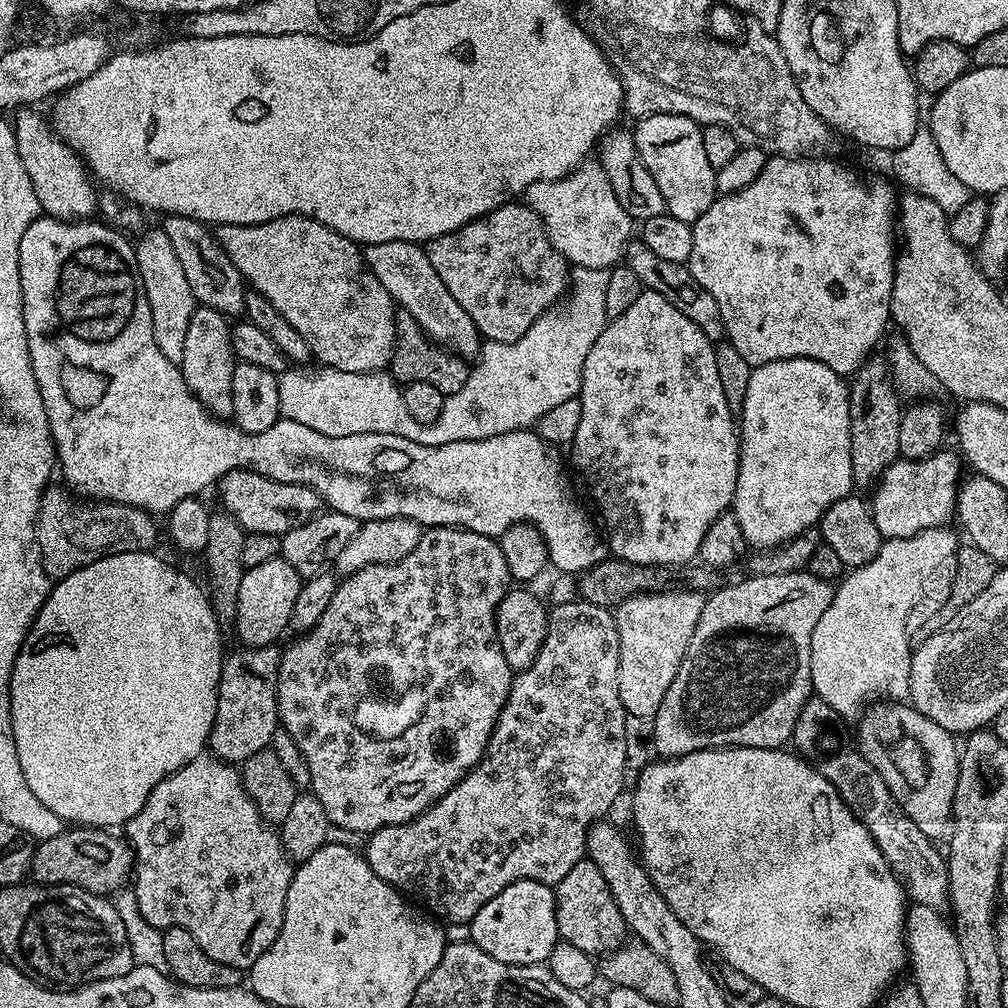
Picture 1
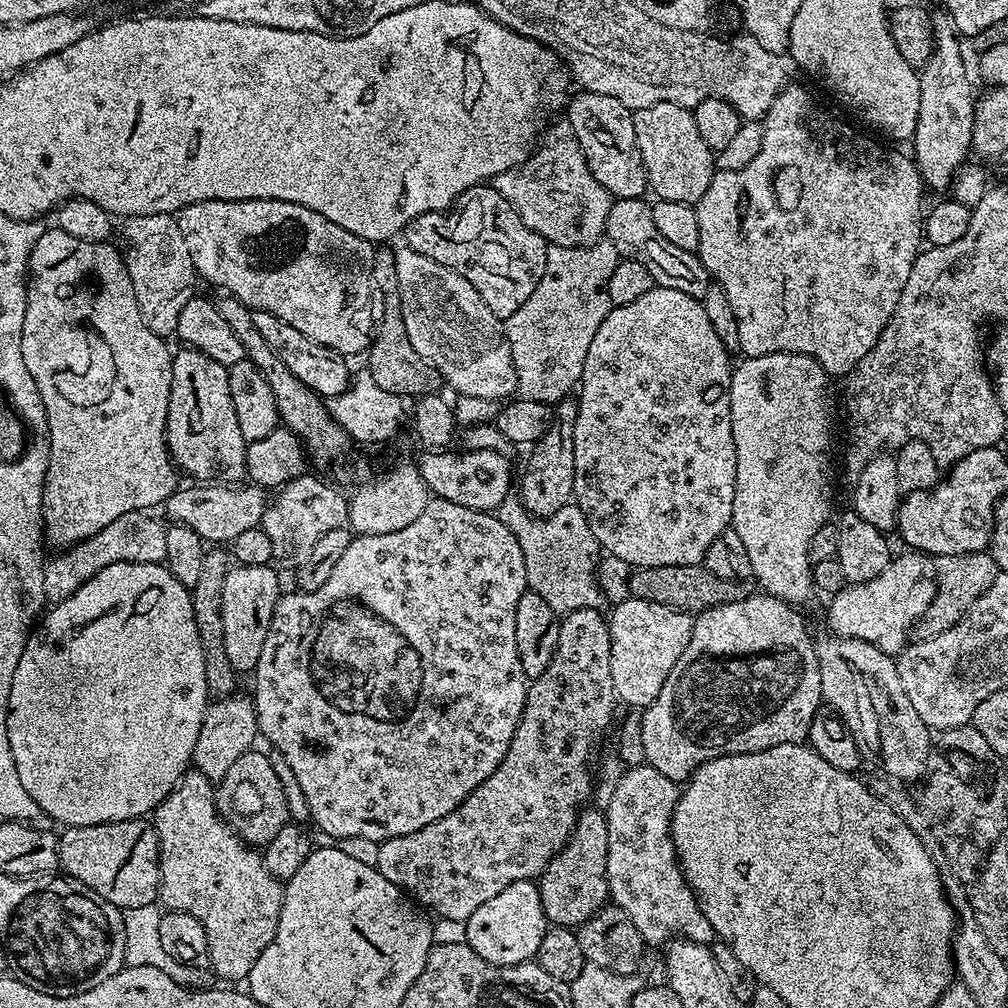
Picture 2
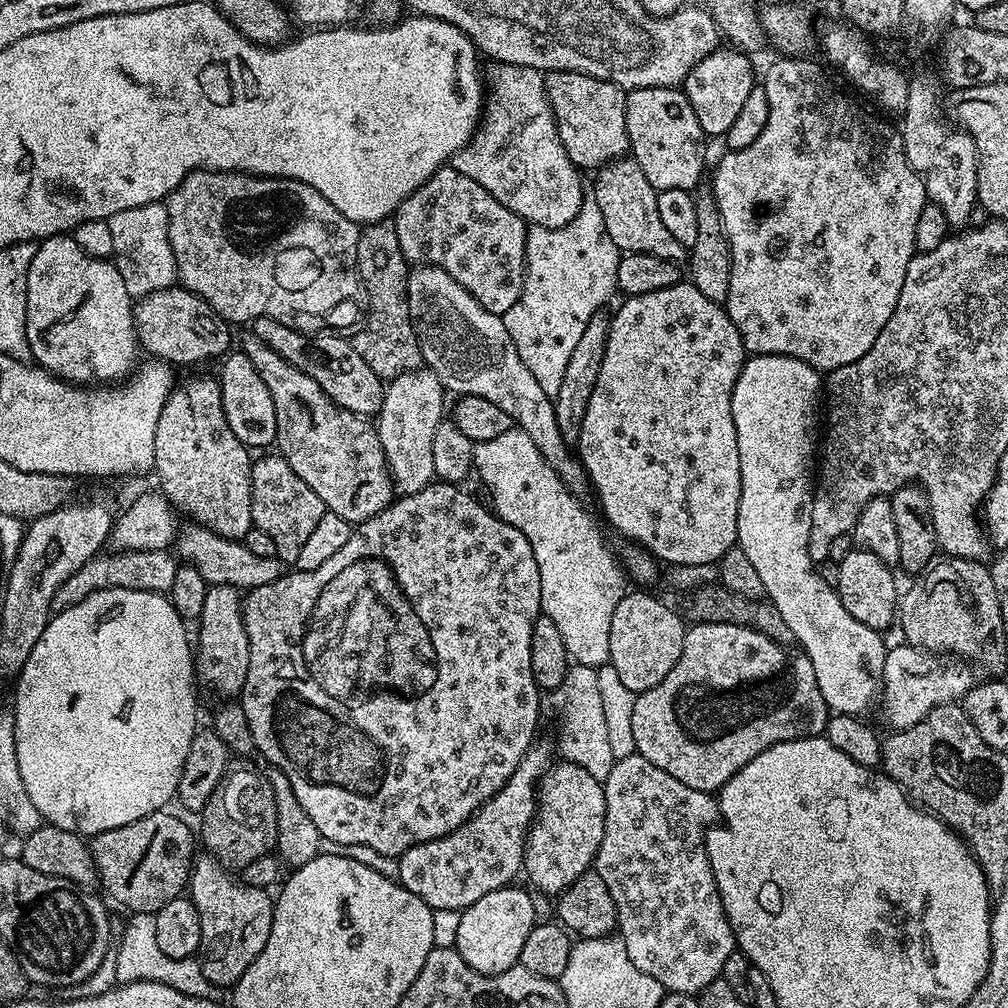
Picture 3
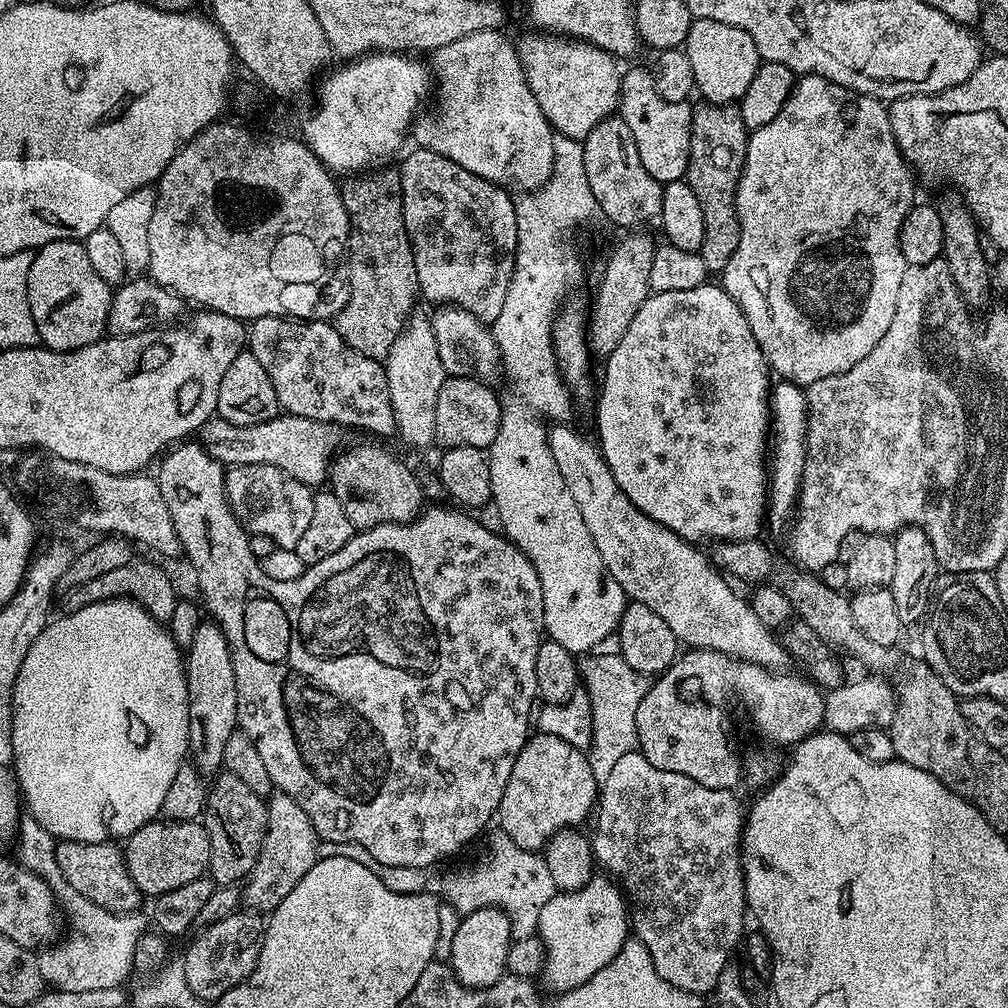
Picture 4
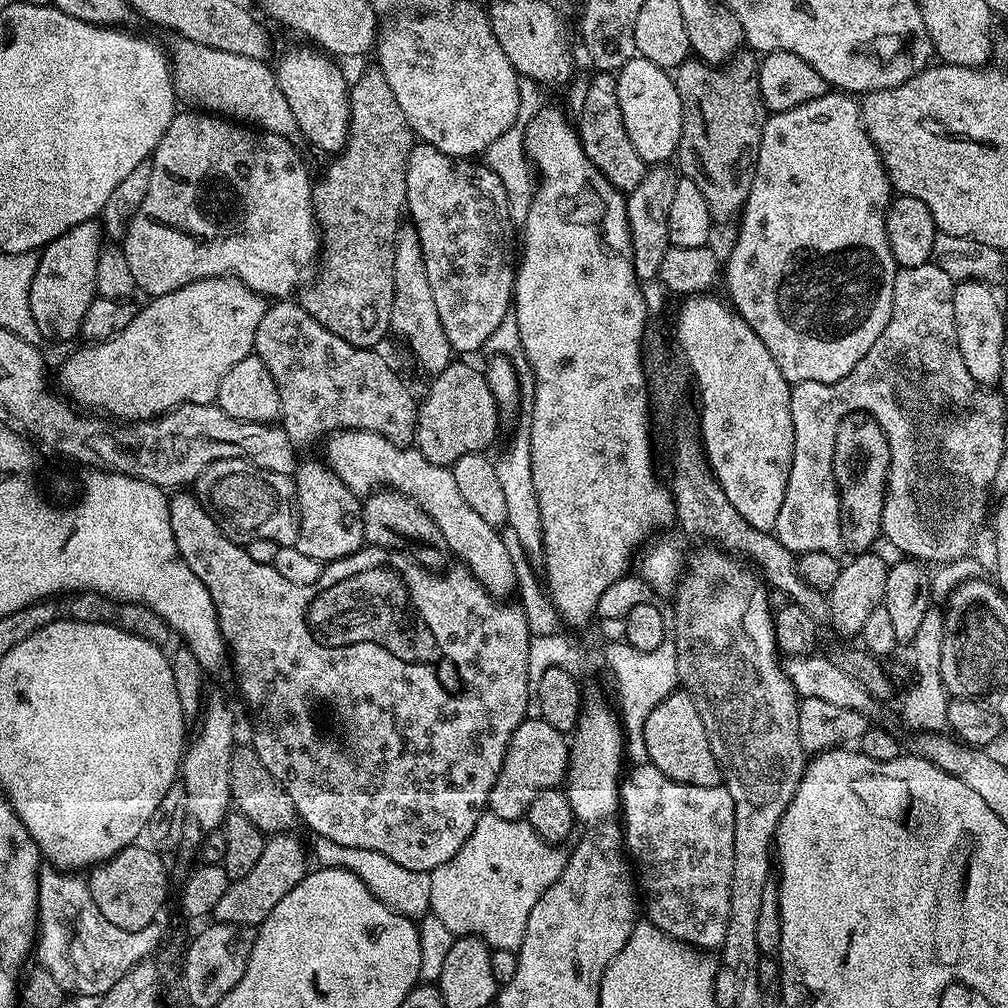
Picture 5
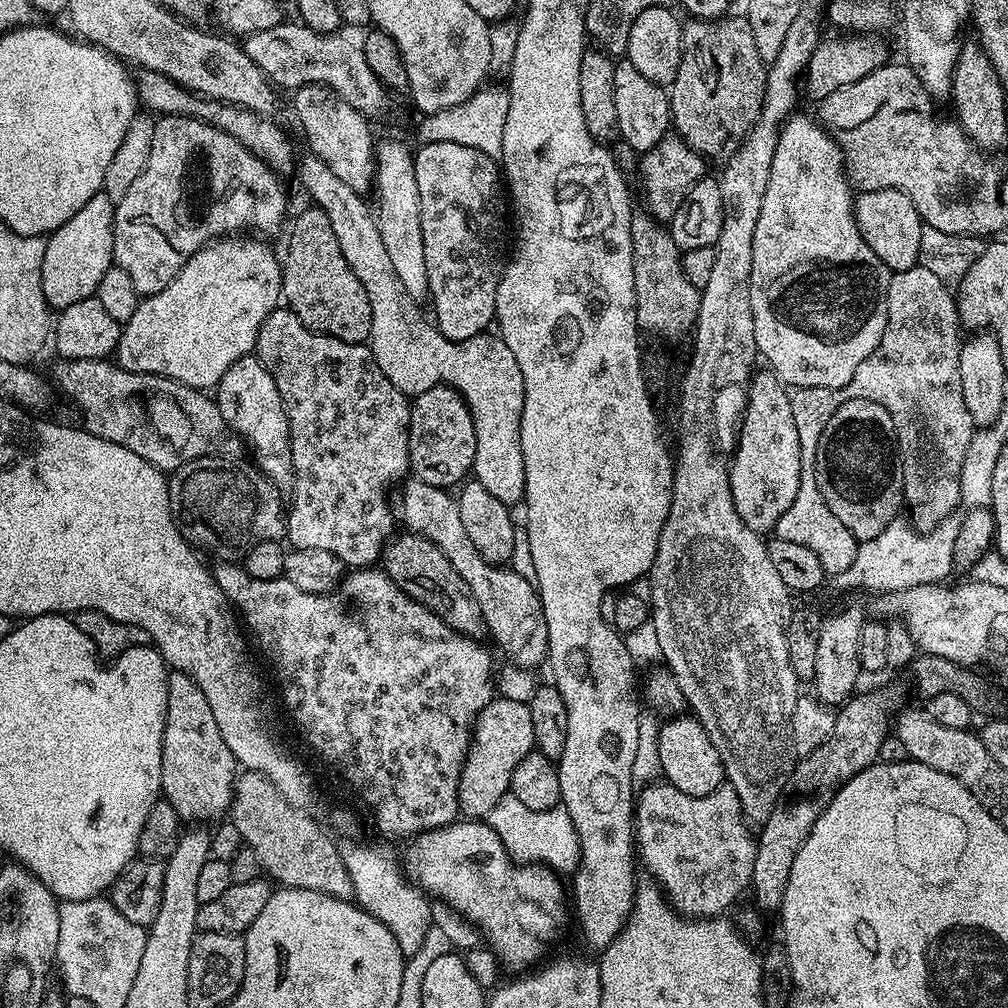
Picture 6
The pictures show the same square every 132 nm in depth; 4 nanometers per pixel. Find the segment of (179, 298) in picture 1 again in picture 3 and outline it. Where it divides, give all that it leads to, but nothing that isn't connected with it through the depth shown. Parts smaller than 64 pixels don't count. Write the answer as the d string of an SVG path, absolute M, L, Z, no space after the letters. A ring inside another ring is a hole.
M167 203L130 206L130 210L118 210L118 214L111 216L107 222L114 238L114 263L126 282L128 293L134 298L149 296L177 283L174 250L168 233Z

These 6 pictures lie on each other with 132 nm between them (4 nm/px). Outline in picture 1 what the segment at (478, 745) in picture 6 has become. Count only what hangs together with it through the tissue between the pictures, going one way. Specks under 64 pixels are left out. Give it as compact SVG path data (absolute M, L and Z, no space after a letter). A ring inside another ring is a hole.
M580 860L562 882L555 885L556 921L560 931L560 940L570 942L578 949L593 958L603 957L625 943L626 925L622 918L622 910L618 910L618 902L614 902L614 894L606 886L606 878L602 878L602 870L592 860Z

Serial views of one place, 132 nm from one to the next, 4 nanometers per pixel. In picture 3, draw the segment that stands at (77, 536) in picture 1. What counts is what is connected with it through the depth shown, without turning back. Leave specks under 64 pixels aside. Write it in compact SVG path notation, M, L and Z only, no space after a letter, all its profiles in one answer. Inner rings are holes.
M108 550L93 556L90 562L86 562L86 566L82 566L82 570L74 570L74 574L70 574L70 578L66 578L62 586L58 586L52 599L52 607L56 610L69 608L82 602L82 598L90 598L90 594L98 590L111 588L168 594L172 591L177 567L177 557L168 550L138 550L137 552Z

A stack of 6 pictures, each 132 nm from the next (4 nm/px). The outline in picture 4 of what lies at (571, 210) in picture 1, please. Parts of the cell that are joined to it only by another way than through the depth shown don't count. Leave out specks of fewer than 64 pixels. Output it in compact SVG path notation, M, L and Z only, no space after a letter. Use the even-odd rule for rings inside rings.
M482 30L466 34L466 38L458 38L458 42L450 42L431 53L431 71L435 79L436 76L440 79L440 113L436 120L421 119L415 125L415 143L442 154L442 158L450 158L450 162L458 162L462 170L470 170L470 174L478 174L478 178L486 178L505 190L520 188L516 190L521 193L535 192L552 177L554 150L558 144L552 141L554 129L526 82L516 44L508 41L502 33L500 30Z

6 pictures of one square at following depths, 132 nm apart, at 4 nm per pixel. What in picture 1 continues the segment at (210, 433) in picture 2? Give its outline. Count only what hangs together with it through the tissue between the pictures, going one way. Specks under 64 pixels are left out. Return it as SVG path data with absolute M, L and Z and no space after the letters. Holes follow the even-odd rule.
M197 307L190 318L190 326L186 326L186 346L182 346L182 362L179 365L180 373L186 382L186 386L196 396L200 405L217 418L231 417L234 410L232 383L234 382L234 370L236 369L237 361L232 355L229 317L222 315L222 313L213 308Z

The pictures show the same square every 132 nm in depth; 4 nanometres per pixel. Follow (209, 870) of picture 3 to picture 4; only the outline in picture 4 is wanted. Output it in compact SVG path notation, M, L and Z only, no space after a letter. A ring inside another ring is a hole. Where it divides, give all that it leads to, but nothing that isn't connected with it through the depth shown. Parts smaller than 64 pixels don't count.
M239 910L232 916L214 922L195 933L196 941L182 955L186 979L194 994L209 1002L222 998L234 986L241 984L254 970L264 941L265 921L248 910Z

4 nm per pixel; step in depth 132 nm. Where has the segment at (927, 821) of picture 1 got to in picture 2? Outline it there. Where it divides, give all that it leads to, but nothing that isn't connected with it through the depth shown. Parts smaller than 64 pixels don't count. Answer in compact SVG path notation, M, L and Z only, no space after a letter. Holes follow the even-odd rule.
M827 635L815 641L823 703L854 734L861 753L877 756L885 770L900 780L916 779L923 772L924 763L929 763L934 736L918 718L906 686L902 686L897 661L868 640Z

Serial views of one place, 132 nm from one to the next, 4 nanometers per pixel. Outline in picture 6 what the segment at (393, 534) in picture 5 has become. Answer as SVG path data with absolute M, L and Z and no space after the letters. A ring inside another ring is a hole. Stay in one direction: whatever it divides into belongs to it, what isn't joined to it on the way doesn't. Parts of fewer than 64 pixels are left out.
M401 531L393 535L384 545L383 559L388 559L386 571L388 577L401 588L410 598L414 598L431 612L438 614L454 630L464 636L480 638L485 635L486 629L482 610L478 610L478 602L474 602L474 594L470 586L466 586L466 578L450 566L450 558L438 550L434 542L421 536L419 532Z

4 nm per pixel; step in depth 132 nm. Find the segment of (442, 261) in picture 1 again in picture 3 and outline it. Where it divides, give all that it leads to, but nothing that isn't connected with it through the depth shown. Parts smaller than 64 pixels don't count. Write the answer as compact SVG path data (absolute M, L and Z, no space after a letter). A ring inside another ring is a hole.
M451 166L439 168L426 183L415 188L402 201L394 213L394 223L398 234L398 246L402 246L402 254L413 265L431 266L446 270L446 274L450 274L450 278L454 278L454 282L462 285L481 306L490 310L490 314L495 316L503 317L504 312L510 310L510 306L514 306L514 302L518 302L524 285L524 251L526 250L526 234L528 233L526 221L518 214L511 212L506 206L502 206L502 202L498 202L498 198L494 198L494 194L490 194L490 190L482 190L482 186L478 186L478 182L474 182L474 178L466 178L466 174L462 174Z

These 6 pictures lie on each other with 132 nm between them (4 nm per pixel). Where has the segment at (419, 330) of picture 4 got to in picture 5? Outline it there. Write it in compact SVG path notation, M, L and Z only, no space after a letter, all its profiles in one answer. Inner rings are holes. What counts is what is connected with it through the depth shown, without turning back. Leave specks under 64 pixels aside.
M401 223L394 242L394 306L392 307L391 331L404 339L406 347L412 351L416 364L427 374L442 371L453 363L454 353L442 330L442 321L434 307L434 294L430 291L430 282L426 278L426 262L422 262L422 246L418 234L411 223Z

